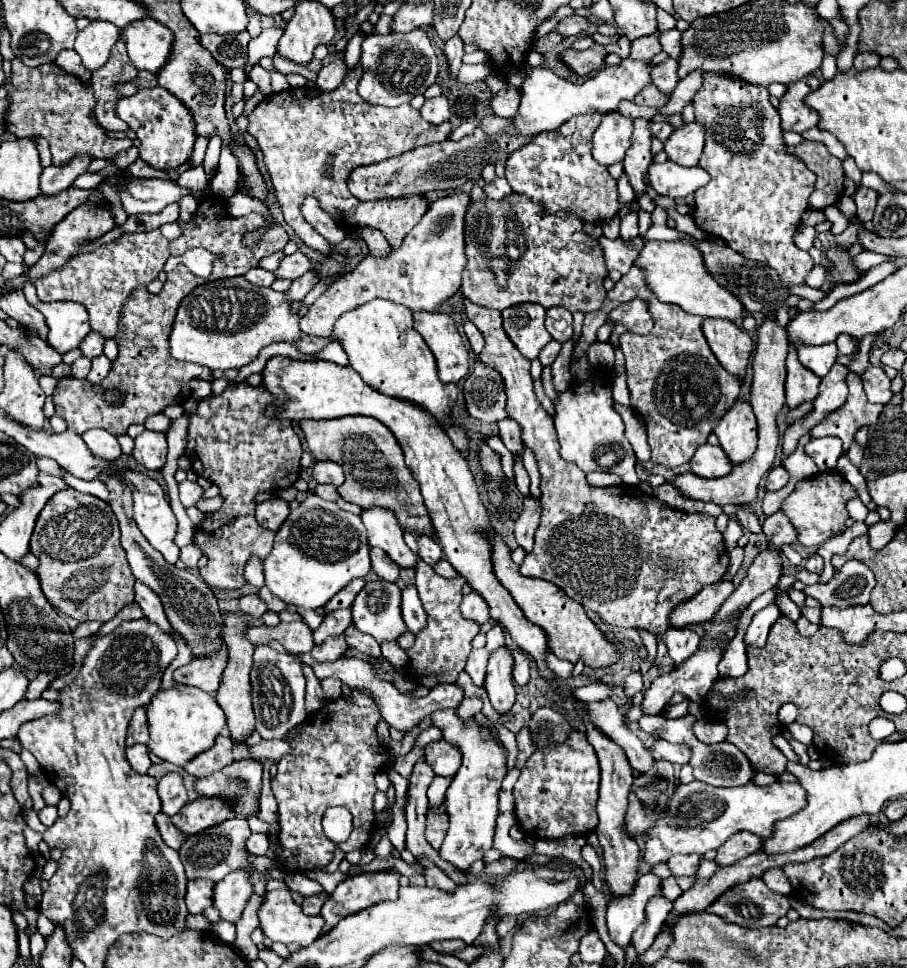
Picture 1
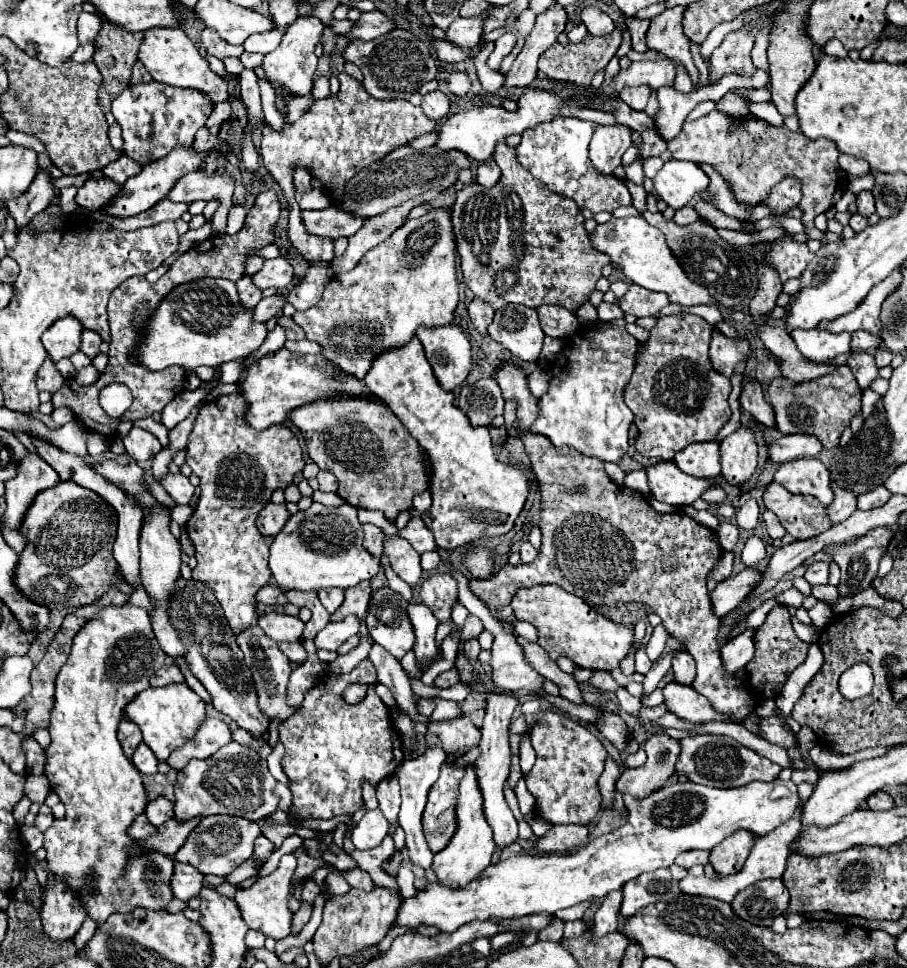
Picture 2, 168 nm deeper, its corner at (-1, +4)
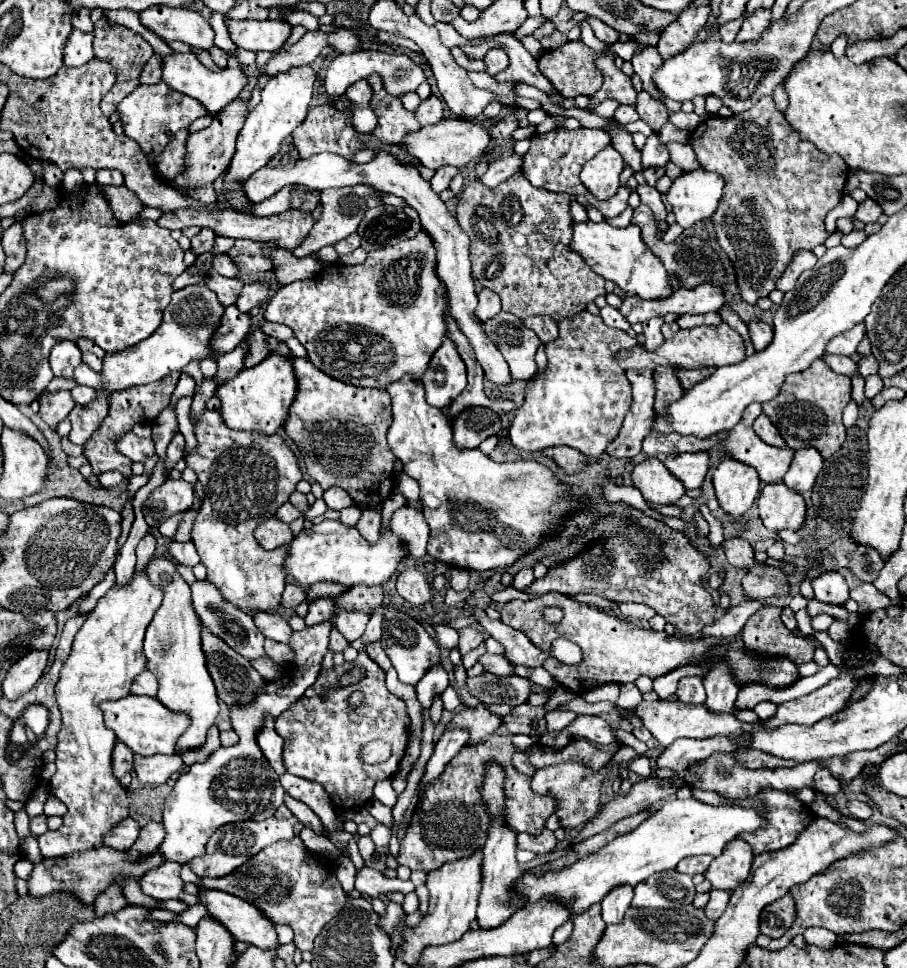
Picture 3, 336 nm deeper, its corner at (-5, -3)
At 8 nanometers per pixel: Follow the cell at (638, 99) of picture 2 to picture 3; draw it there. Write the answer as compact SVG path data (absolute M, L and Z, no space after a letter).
M604 56L598 60L598 64L600 64L600 72L604 72L604 84L602 84L600 92L596 92L592 96L592 104L588 108L594 108L604 98L614 98L622 104L634 106L636 104L636 90L634 90L630 78L620 68L616 68L614 58Z

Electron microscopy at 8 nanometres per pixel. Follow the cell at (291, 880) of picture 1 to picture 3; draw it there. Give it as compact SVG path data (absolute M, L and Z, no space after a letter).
M300 836L292 840L280 840L272 846L266 846L260 854L252 856L252 860L244 862L236 872L224 878L204 878L198 886L224 890L252 904L272 918L274 924L290 924L294 930L294 944L298 950L312 950L314 938L322 932L322 928L344 908L346 892L342 890L340 882L336 880L332 864L320 866L316 862L304 862L306 846L302 844Z

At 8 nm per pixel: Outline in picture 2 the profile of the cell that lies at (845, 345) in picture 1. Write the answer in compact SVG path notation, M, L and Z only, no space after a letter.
M864 331L852 333L852 351L874 351L880 347L880 343L882 339L876 337L874 333L864 333Z

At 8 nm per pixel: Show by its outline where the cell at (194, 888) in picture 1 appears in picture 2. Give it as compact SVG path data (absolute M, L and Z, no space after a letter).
M174 861L174 865L176 865L176 869L172 875L172 895L182 901L196 897L202 889L204 875L200 871L196 871L192 865L184 865L178 861Z

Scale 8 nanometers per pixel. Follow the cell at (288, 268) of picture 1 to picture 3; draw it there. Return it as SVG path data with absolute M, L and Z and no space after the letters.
M256 280L256 282L250 282L244 286L236 304L242 312L250 312L256 304L266 304L268 298L270 298L270 282Z

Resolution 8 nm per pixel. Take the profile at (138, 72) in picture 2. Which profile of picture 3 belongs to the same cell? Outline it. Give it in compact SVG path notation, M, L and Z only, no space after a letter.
M154 54L140 74L140 84L158 84L160 82L160 56Z

